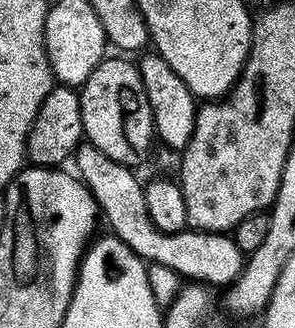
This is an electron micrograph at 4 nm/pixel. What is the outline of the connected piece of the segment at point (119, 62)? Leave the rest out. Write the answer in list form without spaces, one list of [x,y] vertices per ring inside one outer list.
[[[105,57],[86,77],[84,86],[79,88],[80,104],[82,105],[82,125],[84,126],[84,137],[87,142],[93,143],[106,157],[111,157],[113,161],[118,161],[122,165],[133,169],[139,168],[139,163],[144,163],[148,159],[148,154],[152,151],[154,144],[154,132],[152,130],[152,114],[150,113],[150,101],[146,101],[146,89],[142,85],[140,68],[135,62],[131,63],[131,58],[118,57],[122,59],[112,59]]]

